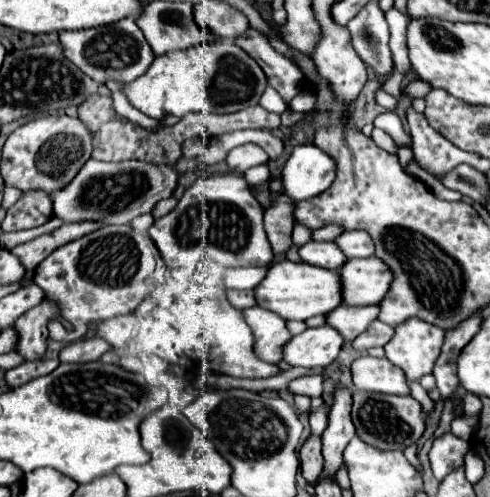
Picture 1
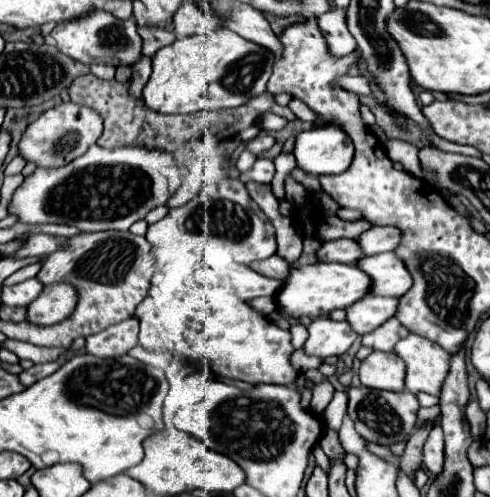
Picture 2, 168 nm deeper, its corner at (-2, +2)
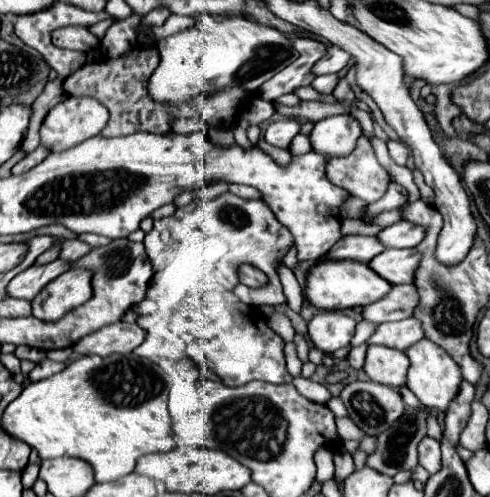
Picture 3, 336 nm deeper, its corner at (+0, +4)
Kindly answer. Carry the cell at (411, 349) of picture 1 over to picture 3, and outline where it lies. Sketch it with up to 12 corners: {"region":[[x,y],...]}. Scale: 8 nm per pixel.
{"region":[[426,338],[406,348],[406,388],[444,412],[462,372]]}

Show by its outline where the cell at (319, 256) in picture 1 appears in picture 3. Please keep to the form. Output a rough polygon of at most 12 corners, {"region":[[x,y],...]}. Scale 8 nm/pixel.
{"region":[[342,236],[328,260],[370,262],[384,246],[374,236]]}

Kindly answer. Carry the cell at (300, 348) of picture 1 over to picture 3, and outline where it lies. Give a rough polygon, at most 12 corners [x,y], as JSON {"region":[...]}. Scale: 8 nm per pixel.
{"region":[[318,312],[308,324],[316,348],[332,354],[350,344],[354,318]]}

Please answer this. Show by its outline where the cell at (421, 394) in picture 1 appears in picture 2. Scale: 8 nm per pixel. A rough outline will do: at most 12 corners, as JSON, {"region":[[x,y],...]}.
{"region":[[432,424],[410,436],[400,458],[410,478],[422,466],[422,444]]}

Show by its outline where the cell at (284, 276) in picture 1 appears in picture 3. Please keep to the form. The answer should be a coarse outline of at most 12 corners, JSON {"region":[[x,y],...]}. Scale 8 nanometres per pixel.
{"region":[[364,262],[310,268],[306,300],[318,310],[372,304],[392,284]]}

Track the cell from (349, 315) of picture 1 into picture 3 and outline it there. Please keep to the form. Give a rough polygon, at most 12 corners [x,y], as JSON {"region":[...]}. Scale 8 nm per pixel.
{"region":[[414,284],[392,286],[362,308],[372,324],[404,320],[418,304]]}

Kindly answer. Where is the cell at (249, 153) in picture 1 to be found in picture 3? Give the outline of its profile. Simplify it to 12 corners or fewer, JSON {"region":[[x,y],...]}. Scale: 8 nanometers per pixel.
{"region":[[276,120],[266,128],[264,140],[286,148],[298,132],[300,122]]}

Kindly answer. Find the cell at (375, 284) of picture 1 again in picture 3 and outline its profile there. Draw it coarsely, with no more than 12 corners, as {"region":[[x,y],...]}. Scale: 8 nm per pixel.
{"region":[[386,248],[368,266],[390,284],[412,284],[420,256]]}

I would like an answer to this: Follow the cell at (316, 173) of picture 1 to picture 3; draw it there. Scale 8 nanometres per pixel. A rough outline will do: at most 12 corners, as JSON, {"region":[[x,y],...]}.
{"region":[[350,114],[314,124],[310,144],[330,160],[354,150],[362,128]]}

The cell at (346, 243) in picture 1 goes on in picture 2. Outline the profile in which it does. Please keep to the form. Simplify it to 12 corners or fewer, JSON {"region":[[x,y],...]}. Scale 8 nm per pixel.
{"region":[[372,226],[360,234],[364,254],[396,250],[400,230],[394,226]]}

